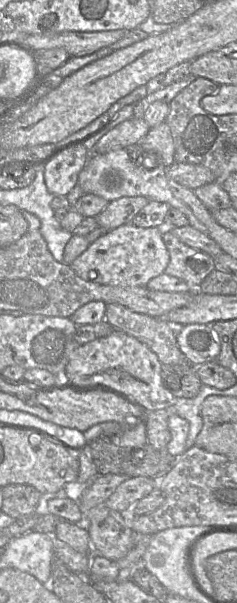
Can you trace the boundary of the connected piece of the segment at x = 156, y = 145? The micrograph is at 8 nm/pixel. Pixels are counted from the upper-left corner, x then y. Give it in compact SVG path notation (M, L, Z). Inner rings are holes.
M166 122L151 128L139 141L138 147L144 152L157 153L158 165L168 168L175 162L175 144Z

